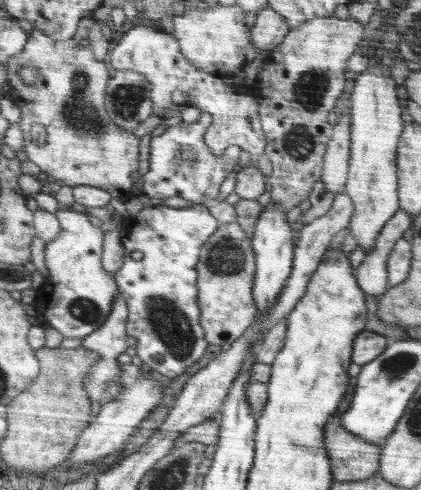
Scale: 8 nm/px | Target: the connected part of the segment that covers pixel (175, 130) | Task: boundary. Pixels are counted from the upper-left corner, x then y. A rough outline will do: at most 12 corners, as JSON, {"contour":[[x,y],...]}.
{"contour":[[214,118],[168,126],[150,140],[143,198],[210,205],[240,148],[215,154]]}

